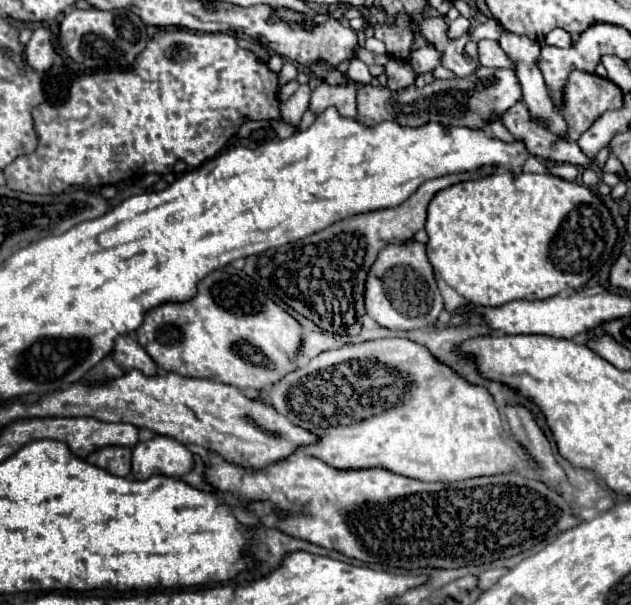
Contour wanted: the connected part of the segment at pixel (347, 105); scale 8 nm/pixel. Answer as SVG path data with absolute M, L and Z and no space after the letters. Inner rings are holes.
M346 79L338 85L328 85L328 83L320 83L310 99L310 109L314 111L314 115L320 115L324 109L328 107L338 107L338 111L342 111L342 115L346 117L358 117L358 109L356 109L356 91L364 87L358 81Z

